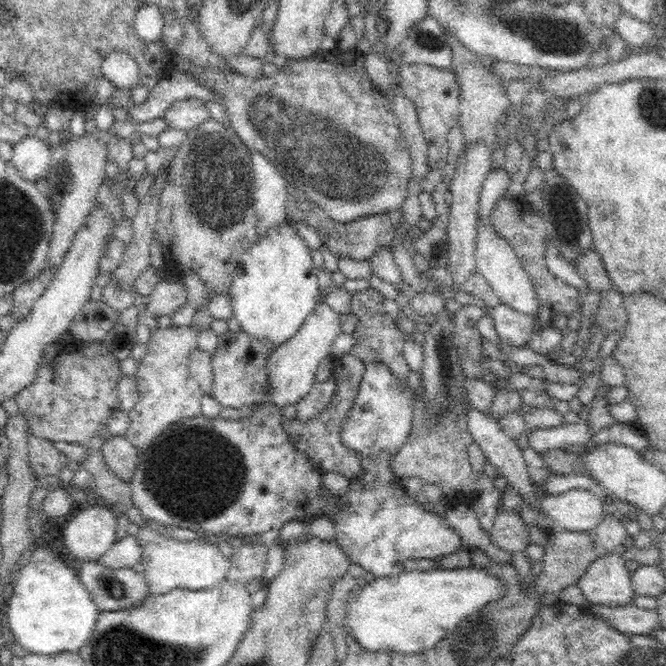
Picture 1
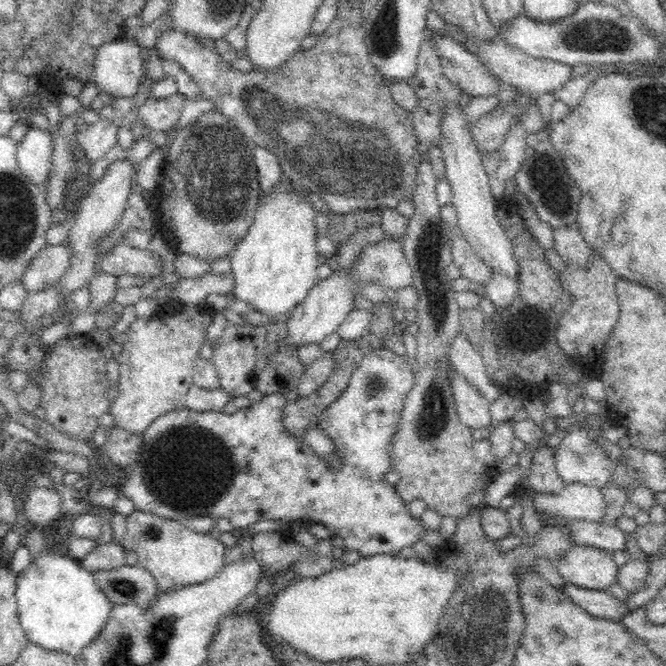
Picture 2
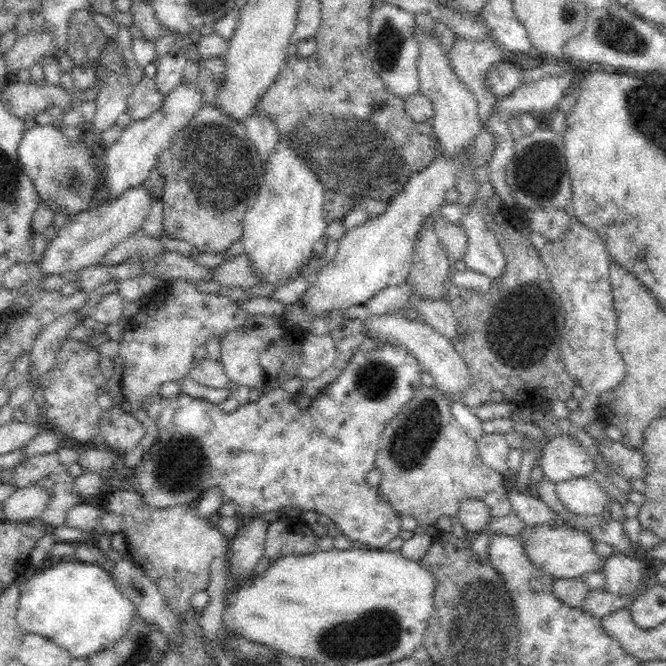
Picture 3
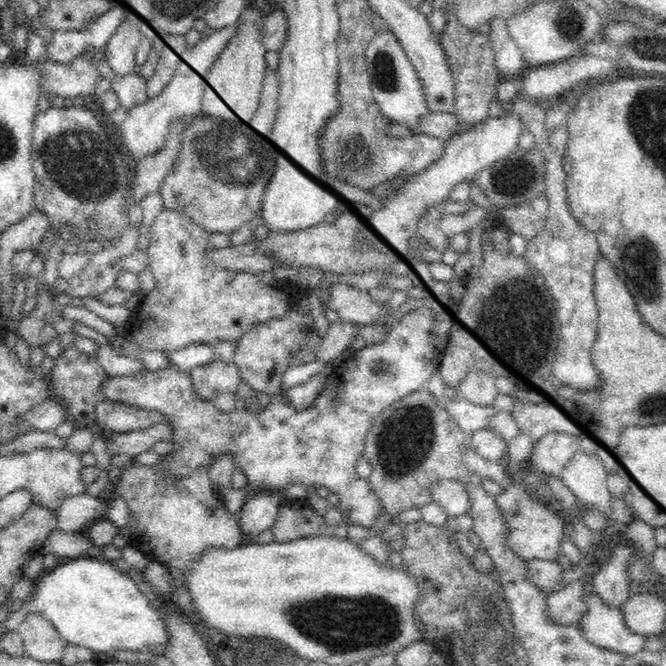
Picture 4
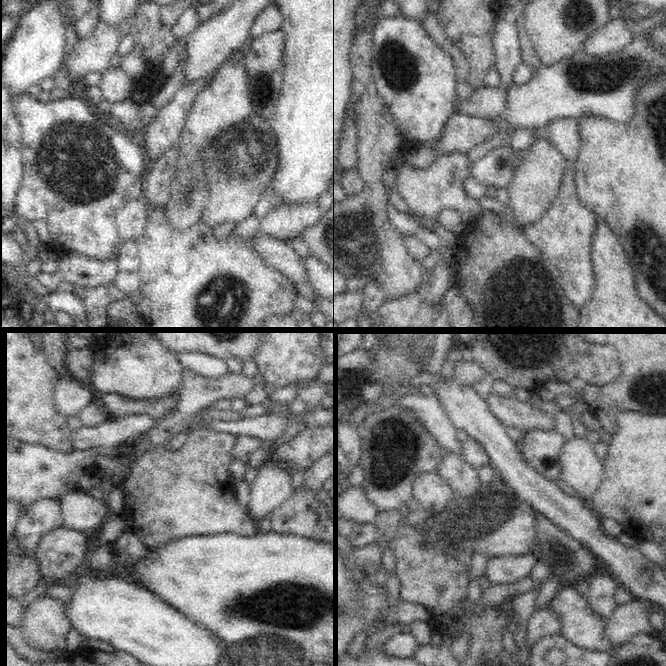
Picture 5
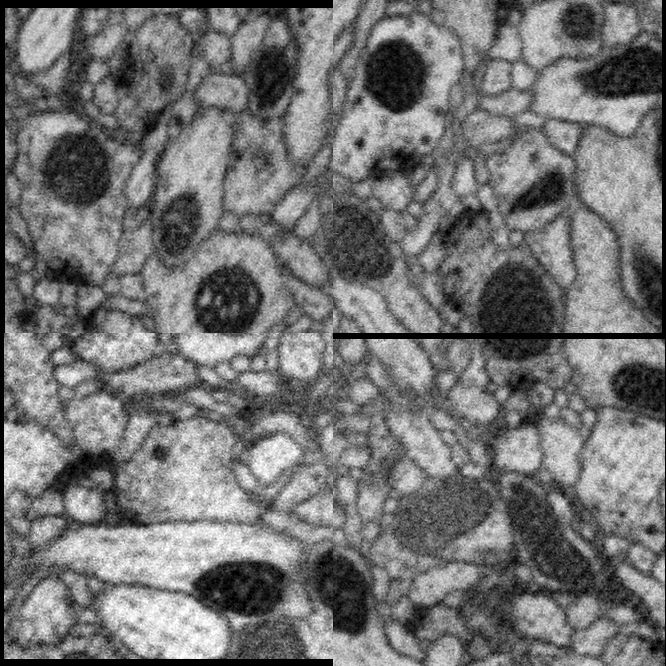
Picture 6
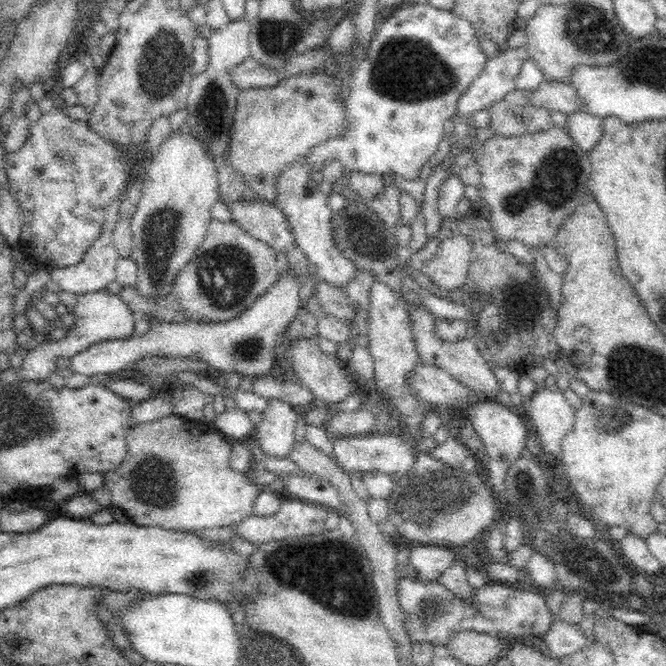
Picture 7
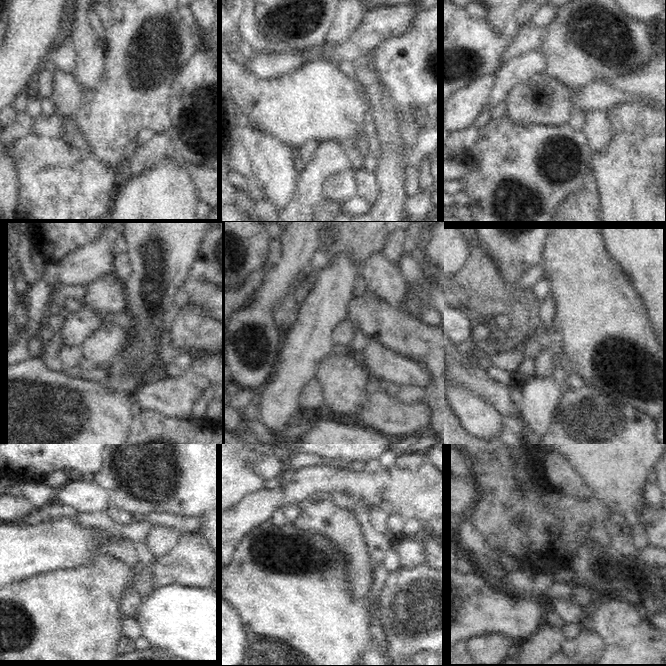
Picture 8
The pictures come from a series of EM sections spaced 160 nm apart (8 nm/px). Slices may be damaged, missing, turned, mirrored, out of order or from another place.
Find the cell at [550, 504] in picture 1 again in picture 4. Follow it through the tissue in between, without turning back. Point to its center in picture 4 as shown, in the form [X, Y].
[584, 474]

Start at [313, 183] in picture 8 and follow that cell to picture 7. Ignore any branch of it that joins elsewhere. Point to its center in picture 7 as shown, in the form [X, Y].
[246, 346]

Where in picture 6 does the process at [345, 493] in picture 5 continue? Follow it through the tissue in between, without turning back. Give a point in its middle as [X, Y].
[331, 505]

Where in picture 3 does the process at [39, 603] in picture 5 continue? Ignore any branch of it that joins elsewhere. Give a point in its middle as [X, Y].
[38, 655]

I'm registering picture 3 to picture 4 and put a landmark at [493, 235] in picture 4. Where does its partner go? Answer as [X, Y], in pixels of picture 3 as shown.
[500, 228]

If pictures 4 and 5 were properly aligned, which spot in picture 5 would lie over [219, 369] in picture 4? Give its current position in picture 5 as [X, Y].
[220, 375]

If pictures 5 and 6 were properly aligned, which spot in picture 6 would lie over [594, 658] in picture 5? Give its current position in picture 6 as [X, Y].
[588, 664]

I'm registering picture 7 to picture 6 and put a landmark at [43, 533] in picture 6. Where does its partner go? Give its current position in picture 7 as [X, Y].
[39, 540]

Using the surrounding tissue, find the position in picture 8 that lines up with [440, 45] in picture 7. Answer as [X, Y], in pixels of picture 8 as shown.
[432, 44]

